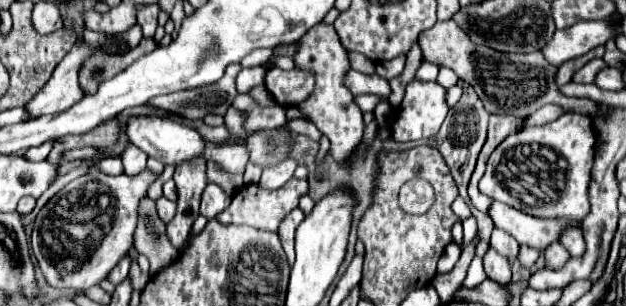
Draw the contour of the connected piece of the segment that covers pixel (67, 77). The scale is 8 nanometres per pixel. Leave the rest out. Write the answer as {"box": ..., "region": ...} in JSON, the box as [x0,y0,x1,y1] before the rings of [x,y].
{"box":[25,43,97,117],"region":[[[77,43],[65,59],[55,67],[51,79],[45,83],[45,87],[31,99],[31,103],[25,105],[25,111],[29,117],[39,117],[43,113],[59,113],[69,107],[73,107],[77,101],[83,99],[83,89],[77,83],[77,73],[81,63],[95,51],[97,47],[91,47],[87,43]]]}

